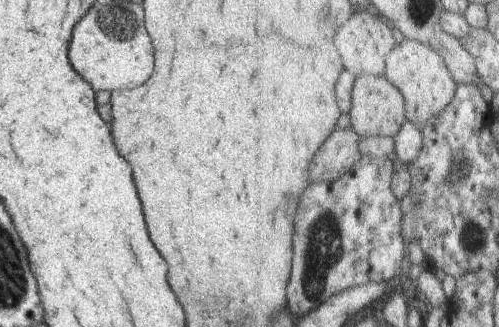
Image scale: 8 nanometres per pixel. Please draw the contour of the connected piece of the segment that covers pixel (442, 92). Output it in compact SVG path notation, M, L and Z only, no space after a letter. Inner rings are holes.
M406 38L390 55L387 69L387 76L403 92L408 100L408 117L410 121L418 125L426 125L433 117L438 117L456 99L460 86L459 81L453 76L447 61L439 50L420 40Z

